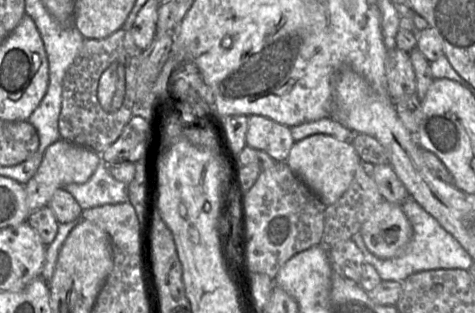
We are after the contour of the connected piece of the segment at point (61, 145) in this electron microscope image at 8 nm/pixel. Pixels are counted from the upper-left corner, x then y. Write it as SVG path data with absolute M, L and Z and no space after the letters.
M61 138L48 146L37 172L24 185L29 211L32 212L47 206L57 189L72 183L83 184L87 182L101 160L99 153Z

